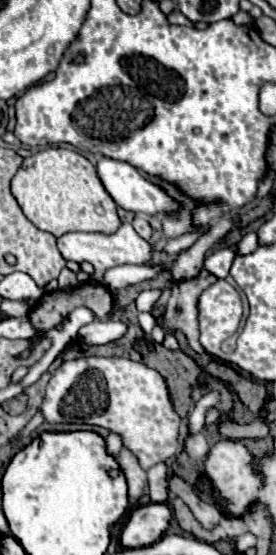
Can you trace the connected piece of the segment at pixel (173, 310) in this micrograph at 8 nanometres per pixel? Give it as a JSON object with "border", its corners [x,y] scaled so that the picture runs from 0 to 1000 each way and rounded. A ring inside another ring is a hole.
{"border":[[[696,501],[659,505],[652,512],[630,512],[623,533],[601,548],[601,569],[594,569],[594,595],[630,598],[659,595],[681,609],[681,620],[703,634],[746,638],[746,631],[725,620],[725,595],[717,595],[717,537],[725,530],[775,512],[783,501]]]}

